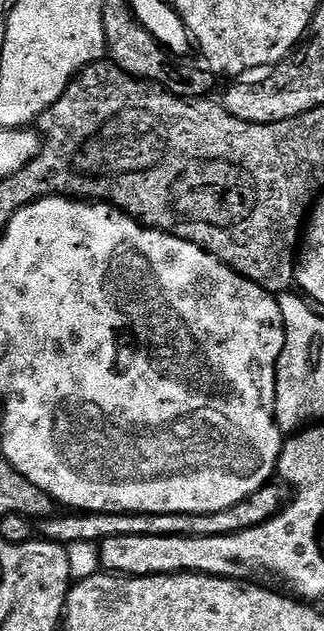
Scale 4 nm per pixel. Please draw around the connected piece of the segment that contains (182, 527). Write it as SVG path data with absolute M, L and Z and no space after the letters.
M273 486L260 487L258 491L251 493L251 497L243 497L243 501L239 501L239 505L231 505L231 509L223 509L206 515L135 515L125 512L119 514L109 512L63 513L65 515L61 517L52 515L46 519L38 520L35 529L42 540L57 543L64 547L78 541L99 543L102 539L117 536L187 537L188 539L223 537L224 535L243 533L247 529L255 529L281 512L282 507L287 502L286 488L284 486L281 486L283 488Z

